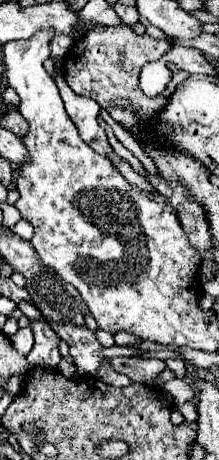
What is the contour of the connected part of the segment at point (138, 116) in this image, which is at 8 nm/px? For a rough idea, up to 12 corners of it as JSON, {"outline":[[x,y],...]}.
{"outline":[[97,24],[67,52],[75,94],[129,132],[151,120],[179,82],[155,98],[141,68],[171,48],[127,26]]}

